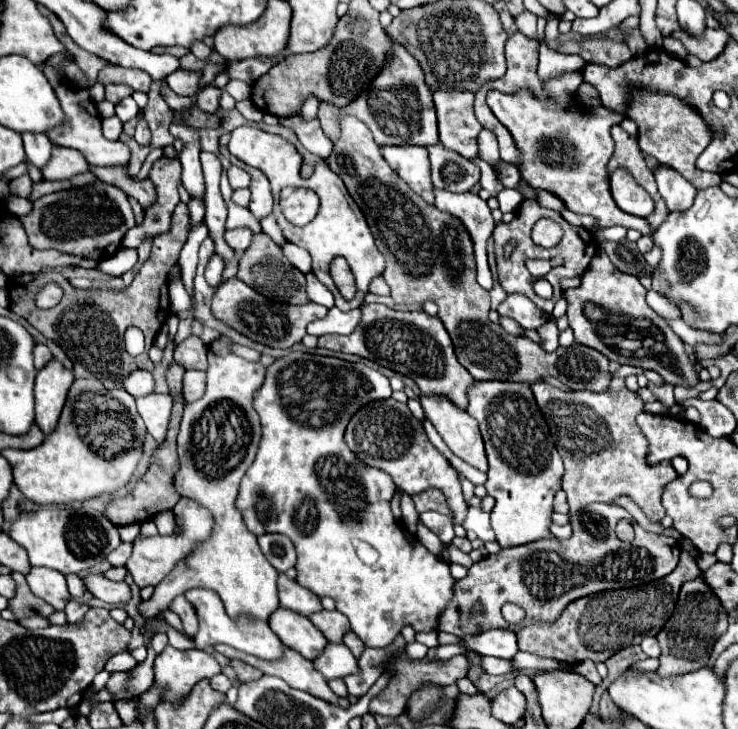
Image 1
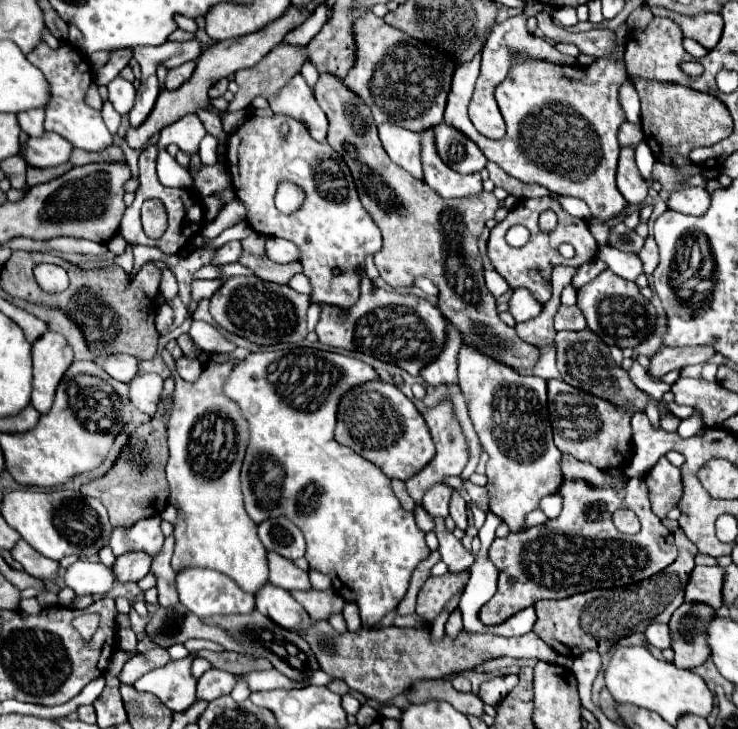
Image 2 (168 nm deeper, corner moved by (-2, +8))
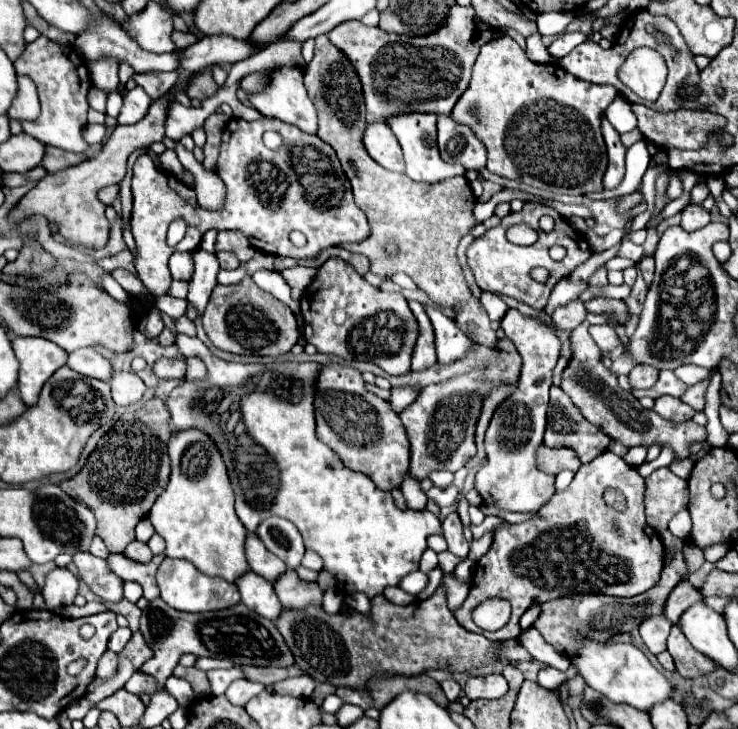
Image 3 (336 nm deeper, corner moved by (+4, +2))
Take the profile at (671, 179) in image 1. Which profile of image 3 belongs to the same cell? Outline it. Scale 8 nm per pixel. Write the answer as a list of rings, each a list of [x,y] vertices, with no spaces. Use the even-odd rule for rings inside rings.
[[[689,203],[683,211],[681,211],[681,227],[687,229],[687,231],[695,231],[703,225],[707,225],[711,219],[709,219],[709,211],[701,205],[695,205],[695,203]]]

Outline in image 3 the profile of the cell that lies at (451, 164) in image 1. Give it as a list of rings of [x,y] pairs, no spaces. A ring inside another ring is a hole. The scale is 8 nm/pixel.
[[[437,117],[437,141],[441,159],[447,163],[461,163],[467,171],[485,169],[487,151],[483,143],[471,133],[471,129],[463,129],[463,125],[451,121],[451,117]]]

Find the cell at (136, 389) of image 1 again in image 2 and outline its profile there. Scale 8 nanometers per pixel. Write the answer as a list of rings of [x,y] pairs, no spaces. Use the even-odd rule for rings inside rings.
[[[109,355],[101,361],[103,371],[107,371],[113,379],[129,383],[137,375],[137,359],[131,355]]]

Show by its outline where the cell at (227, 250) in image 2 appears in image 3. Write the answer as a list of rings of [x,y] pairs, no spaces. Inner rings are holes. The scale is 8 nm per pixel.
[[[197,249],[193,253],[193,261],[195,261],[195,271],[189,283],[189,295],[187,301],[197,307],[199,315],[203,313],[209,295],[213,291],[213,287],[217,285],[217,273],[219,273],[219,261],[215,253],[207,253],[203,249]]]

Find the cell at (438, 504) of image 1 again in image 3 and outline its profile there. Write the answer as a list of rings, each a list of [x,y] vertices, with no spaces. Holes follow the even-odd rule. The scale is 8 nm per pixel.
[[[501,339],[497,349],[501,351],[501,355],[487,371],[473,371],[469,375],[461,375],[461,377],[453,377],[453,379],[447,379],[447,381],[437,383],[437,385],[429,385],[419,393],[419,397],[407,409],[401,411],[401,421],[407,427],[407,435],[411,441],[411,467],[409,467],[411,477],[421,481],[439,469],[455,473],[475,455],[477,449],[475,449],[473,435],[475,435],[475,423],[477,423],[477,417],[481,411],[483,395],[491,389],[493,383],[513,383],[519,377],[519,369],[521,369],[521,357],[519,357],[517,349],[513,347],[511,339],[509,341]]]

